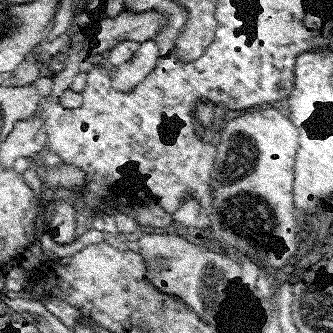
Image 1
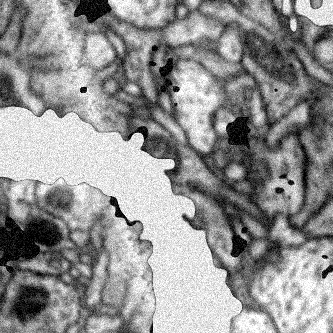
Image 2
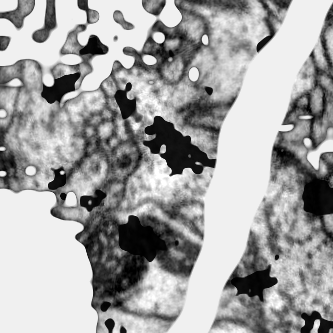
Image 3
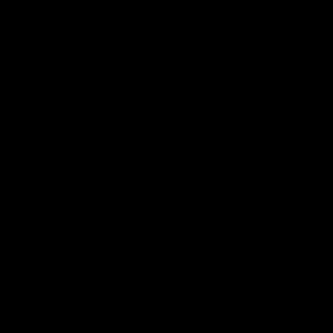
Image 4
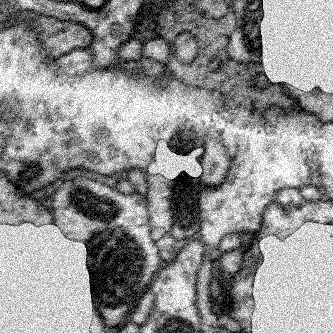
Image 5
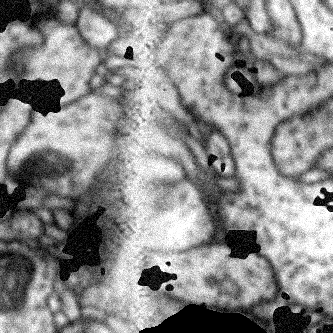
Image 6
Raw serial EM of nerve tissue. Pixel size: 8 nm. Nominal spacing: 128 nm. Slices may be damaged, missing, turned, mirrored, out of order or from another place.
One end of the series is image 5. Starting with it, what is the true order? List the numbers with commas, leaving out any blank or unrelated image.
5, 3, 1, 6, 2

